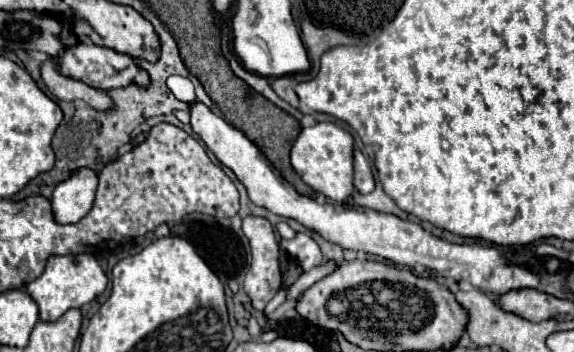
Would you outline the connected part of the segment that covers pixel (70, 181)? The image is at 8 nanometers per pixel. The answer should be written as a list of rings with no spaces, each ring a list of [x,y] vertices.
[[[78,168],[64,182],[58,182],[52,192],[52,210],[58,222],[72,224],[86,216],[94,204],[96,188],[98,174],[90,168]]]

